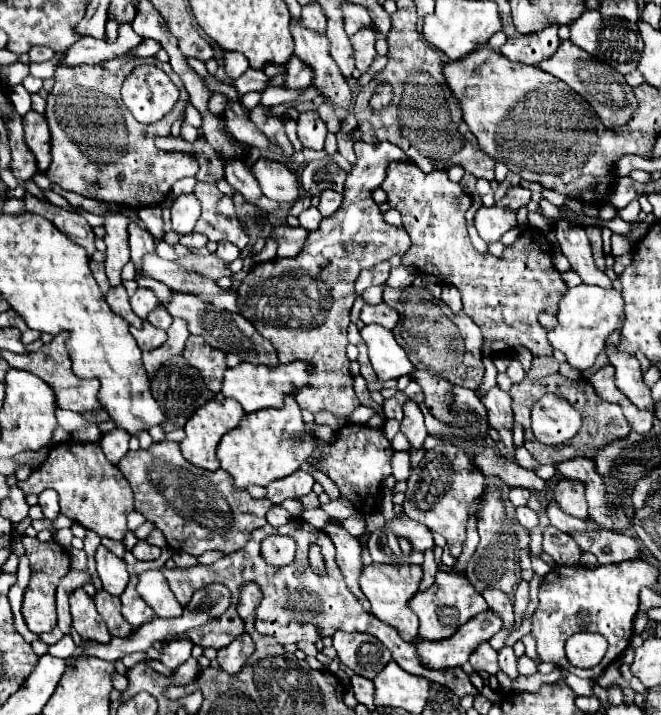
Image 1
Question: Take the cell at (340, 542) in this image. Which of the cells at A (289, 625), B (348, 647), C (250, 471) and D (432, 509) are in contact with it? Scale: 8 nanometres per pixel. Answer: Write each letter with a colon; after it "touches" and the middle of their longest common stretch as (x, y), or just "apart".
A: touches (343, 574)
B: apart
C: apart
D: apart

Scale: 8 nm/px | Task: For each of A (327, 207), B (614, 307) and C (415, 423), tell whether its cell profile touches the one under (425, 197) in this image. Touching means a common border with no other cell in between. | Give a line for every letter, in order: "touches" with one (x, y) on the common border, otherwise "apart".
A: apart
B: touches (560, 299)
C: apart

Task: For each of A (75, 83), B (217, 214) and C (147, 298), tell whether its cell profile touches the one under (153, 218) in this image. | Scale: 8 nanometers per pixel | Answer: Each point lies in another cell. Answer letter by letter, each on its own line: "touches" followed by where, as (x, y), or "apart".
A: touches (147, 205)
B: apart
C: apart

